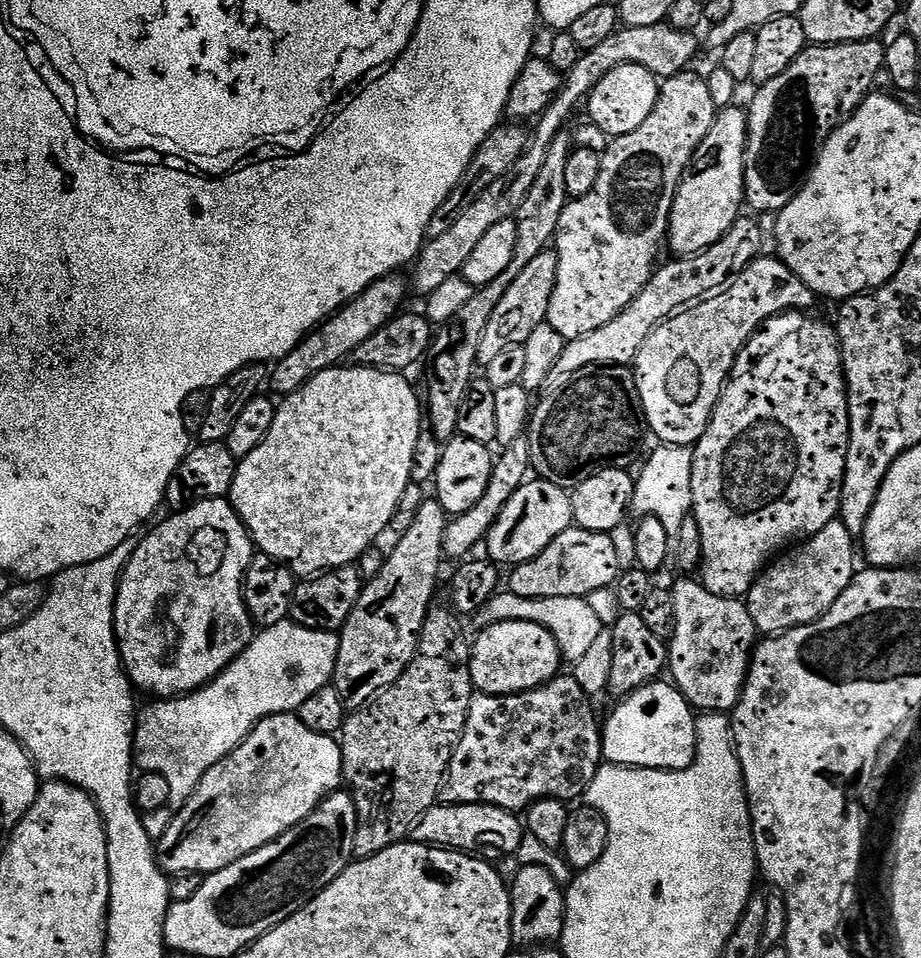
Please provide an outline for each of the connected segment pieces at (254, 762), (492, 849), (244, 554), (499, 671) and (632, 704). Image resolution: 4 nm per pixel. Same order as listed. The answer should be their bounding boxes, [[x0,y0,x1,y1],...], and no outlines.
[[156,714,344,874],[410,802,526,862],[116,498,254,698],[471,620,561,696],[602,682,698,772]]

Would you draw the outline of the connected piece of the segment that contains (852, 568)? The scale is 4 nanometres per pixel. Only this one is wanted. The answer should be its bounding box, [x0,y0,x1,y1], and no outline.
[746,518,858,633]

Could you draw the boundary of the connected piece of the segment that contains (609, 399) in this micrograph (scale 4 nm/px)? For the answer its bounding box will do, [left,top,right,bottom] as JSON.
[526,364,646,490]

